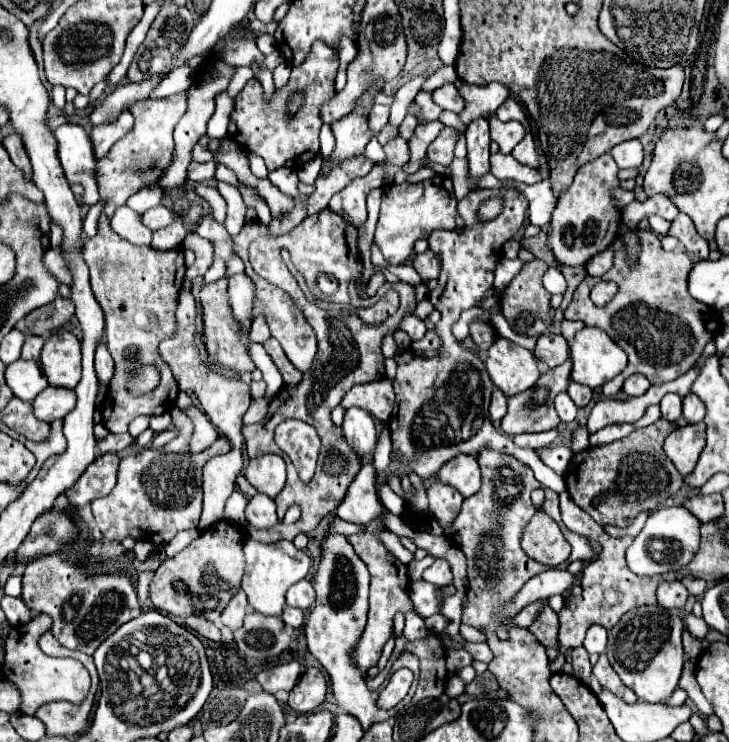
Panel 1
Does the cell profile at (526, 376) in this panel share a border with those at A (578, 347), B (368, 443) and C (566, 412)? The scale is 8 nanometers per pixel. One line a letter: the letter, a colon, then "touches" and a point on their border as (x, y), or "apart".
A: apart
B: apart
C: apart

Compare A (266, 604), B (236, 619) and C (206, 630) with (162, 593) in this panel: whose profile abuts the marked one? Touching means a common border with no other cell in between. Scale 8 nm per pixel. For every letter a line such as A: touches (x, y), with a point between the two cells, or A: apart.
A: touches (244, 561)
B: touches (225, 607)
C: touches (202, 617)

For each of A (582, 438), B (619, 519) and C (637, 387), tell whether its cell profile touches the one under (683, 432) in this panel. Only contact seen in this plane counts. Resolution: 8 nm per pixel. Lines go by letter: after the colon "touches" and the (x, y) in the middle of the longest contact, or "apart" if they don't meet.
A: apart
B: touches (666, 453)
C: apart

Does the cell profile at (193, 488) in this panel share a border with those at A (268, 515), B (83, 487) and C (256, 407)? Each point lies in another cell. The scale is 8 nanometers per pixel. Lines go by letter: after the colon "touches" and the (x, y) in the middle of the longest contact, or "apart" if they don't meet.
A: apart
B: touches (113, 487)
C: apart

